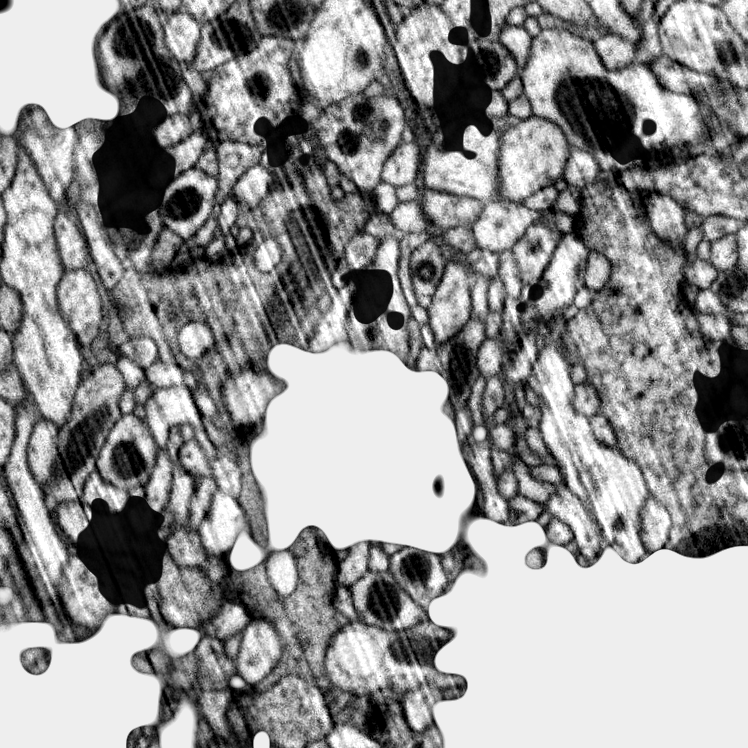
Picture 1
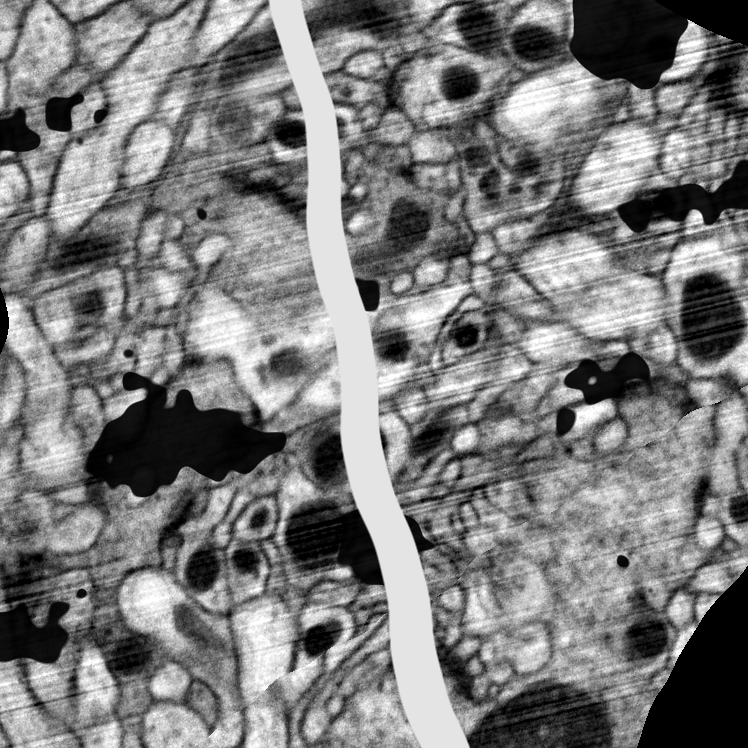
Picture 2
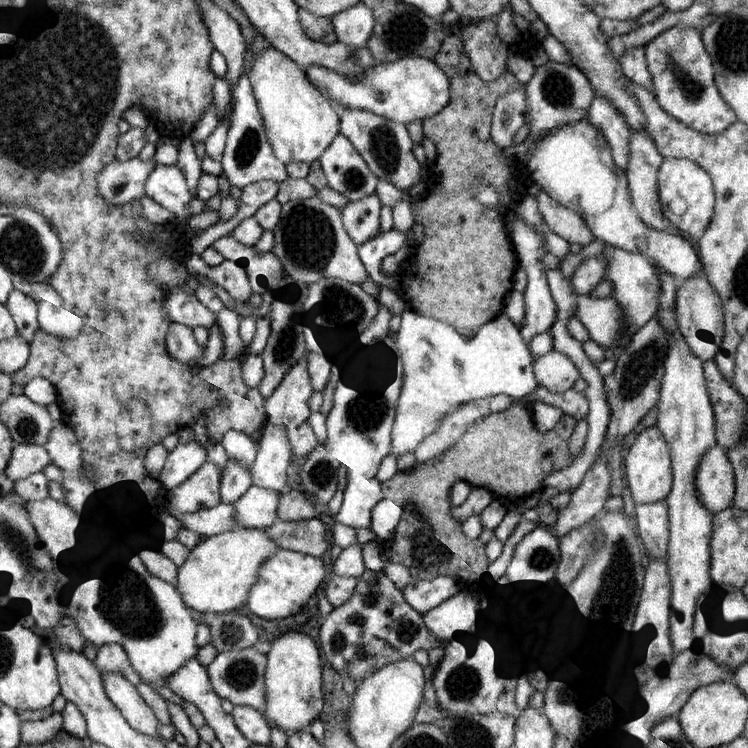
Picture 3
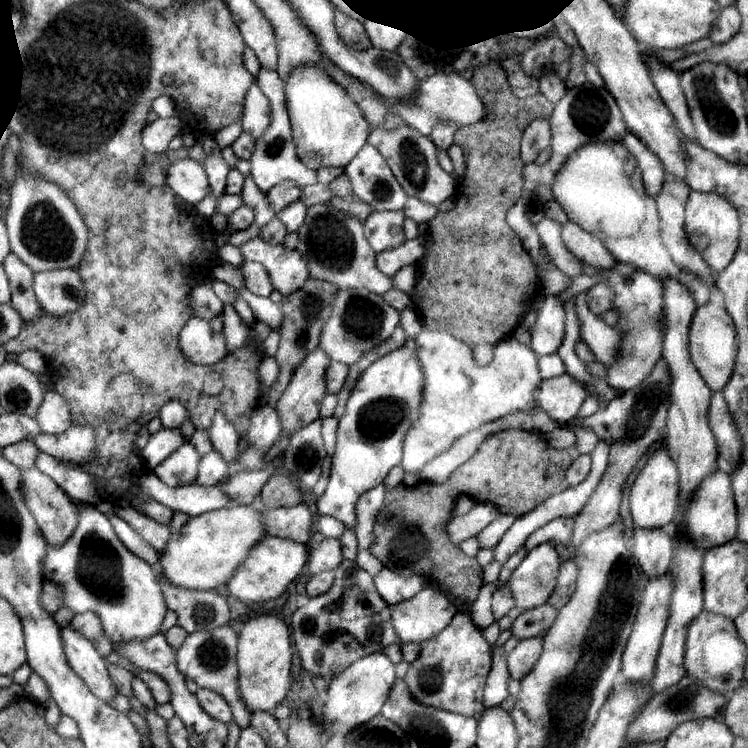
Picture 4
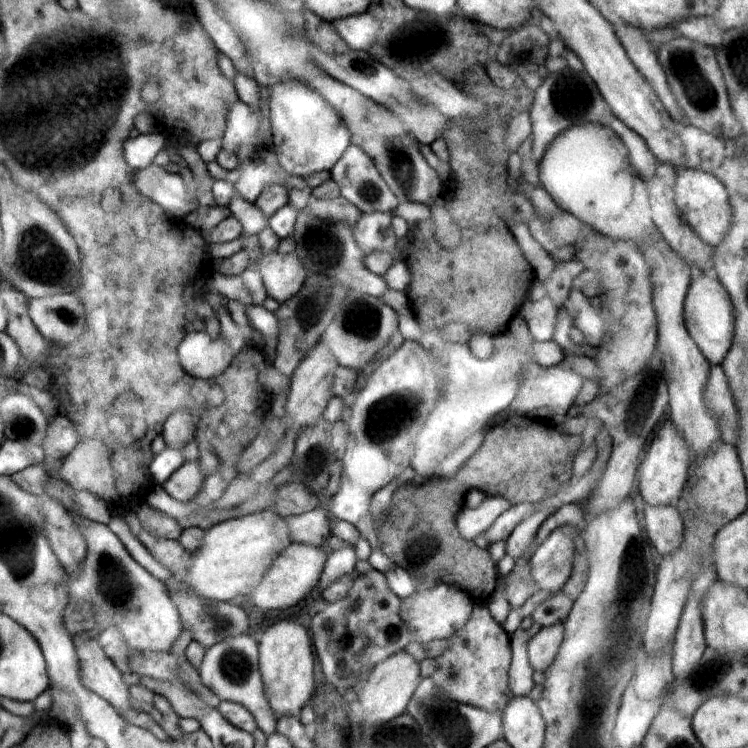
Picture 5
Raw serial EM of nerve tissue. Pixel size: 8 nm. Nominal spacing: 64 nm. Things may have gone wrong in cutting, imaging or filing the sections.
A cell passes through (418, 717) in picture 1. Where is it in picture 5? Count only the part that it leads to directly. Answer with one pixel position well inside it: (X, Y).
(358, 32)

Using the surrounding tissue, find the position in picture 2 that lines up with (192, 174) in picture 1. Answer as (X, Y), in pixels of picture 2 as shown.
(354, 112)

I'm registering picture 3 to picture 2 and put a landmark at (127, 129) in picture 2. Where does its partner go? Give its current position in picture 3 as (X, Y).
(674, 483)

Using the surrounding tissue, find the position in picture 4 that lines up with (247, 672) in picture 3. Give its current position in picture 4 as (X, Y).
(215, 653)

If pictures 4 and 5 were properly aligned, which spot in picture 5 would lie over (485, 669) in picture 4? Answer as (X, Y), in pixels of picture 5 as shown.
(507, 660)

